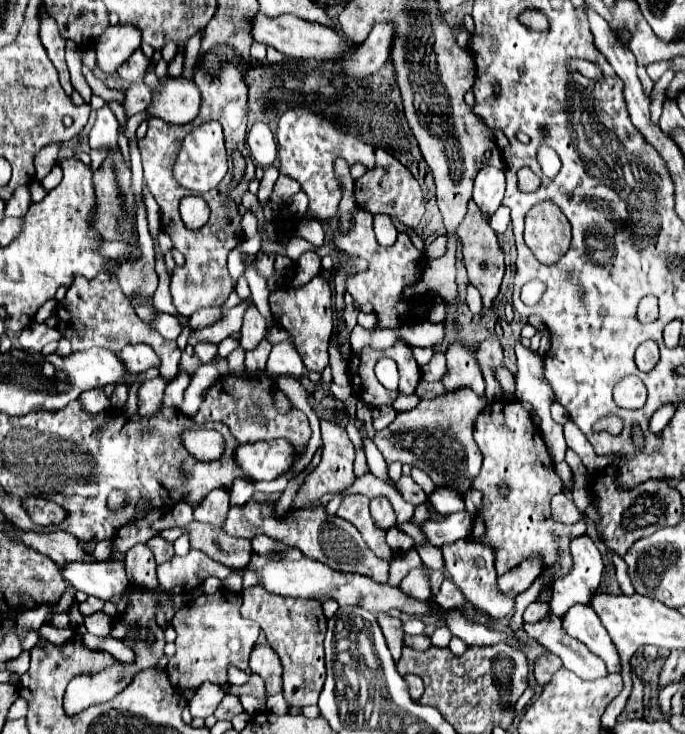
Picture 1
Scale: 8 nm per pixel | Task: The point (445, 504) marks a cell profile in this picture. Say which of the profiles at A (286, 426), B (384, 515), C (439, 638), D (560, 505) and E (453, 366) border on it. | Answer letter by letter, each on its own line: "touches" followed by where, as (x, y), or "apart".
A: apart
B: apart
C: apart
D: apart
E: apart

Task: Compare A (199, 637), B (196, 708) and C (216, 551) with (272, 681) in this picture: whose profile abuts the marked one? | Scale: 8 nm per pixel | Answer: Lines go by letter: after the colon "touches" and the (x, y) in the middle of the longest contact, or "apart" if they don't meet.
A: touches (249, 655)
B: apart
C: apart

